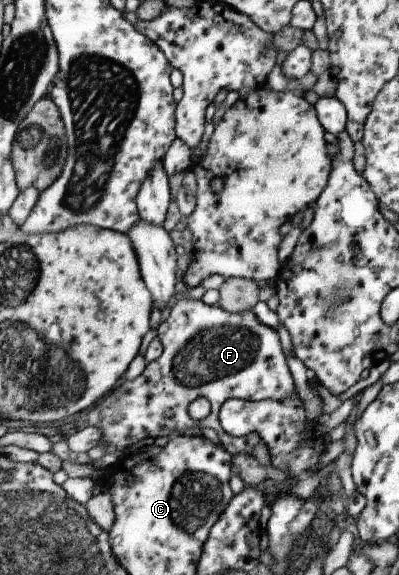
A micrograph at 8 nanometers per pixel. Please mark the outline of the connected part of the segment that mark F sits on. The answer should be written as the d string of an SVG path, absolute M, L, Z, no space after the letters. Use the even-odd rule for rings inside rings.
M180 295L177 304L172 308L170 316L159 324L158 335L163 344L159 358L147 363L144 372L134 380L123 379L120 384L94 407L86 420L90 426L102 430L102 442L105 453L116 450L135 449L150 443L158 436L180 436L184 430L192 428L212 428L219 436L222 447L234 457L236 454L252 454L256 444L260 444L260 435L250 432L241 437L231 437L226 433L218 420L220 406L230 398L244 401L284 400L294 394L294 379L288 369L286 357L280 346L277 330L261 322L252 310L244 310L234 314L220 308L220 305L207 305L202 299L192 300ZM202 396L211 404L210 414L195 421L188 414L188 406Z

